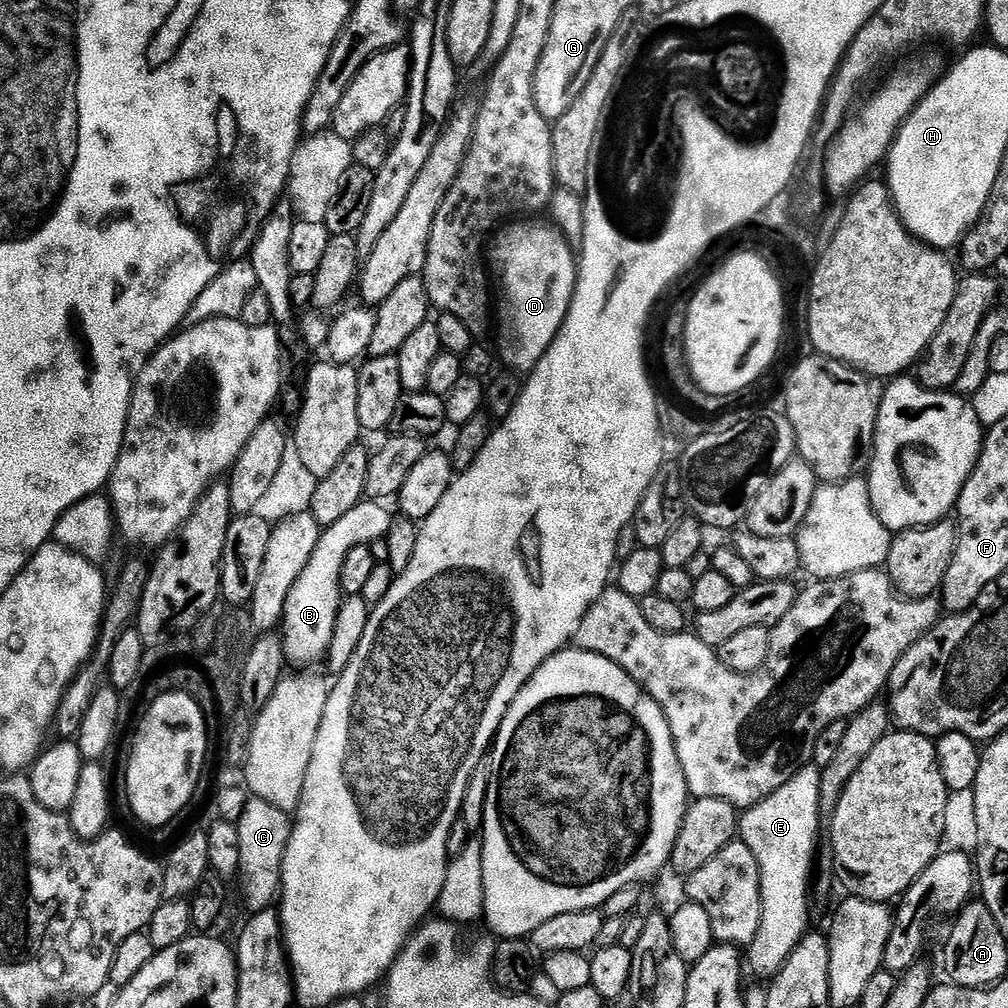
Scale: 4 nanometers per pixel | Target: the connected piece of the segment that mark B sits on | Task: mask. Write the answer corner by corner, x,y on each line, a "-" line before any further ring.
365,498
358,506
354,506
354,510
348,511
344,517
338,518
338,522
327,525
321,531
318,546
310,556
310,562
306,562
306,570
302,570
298,582
294,582
294,590
290,590
286,598
282,643
284,658
289,665
316,664
319,660
321,663
327,657
342,599
340,579
343,563
355,547
370,545
376,539
387,537
394,516
384,507
383,503

